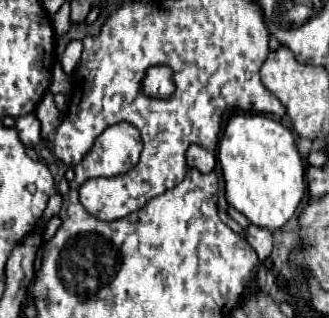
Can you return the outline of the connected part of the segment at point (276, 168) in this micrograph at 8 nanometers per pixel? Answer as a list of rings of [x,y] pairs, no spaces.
[[[233,112],[225,122],[217,158],[219,158],[221,170],[223,170],[223,178],[225,178],[227,202],[235,210],[245,214],[251,224],[267,228],[267,230],[279,230],[295,214],[295,210],[305,194],[305,170],[303,170],[303,162],[297,152],[293,134],[281,122],[275,122],[263,114]]]

